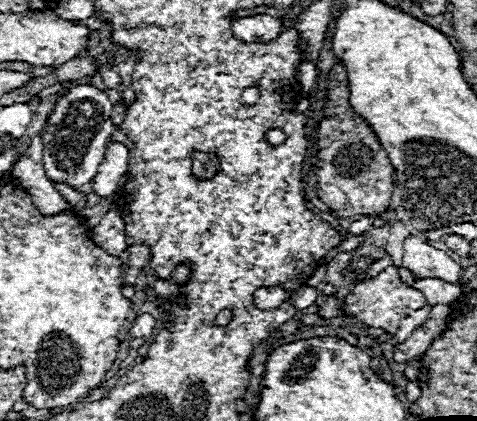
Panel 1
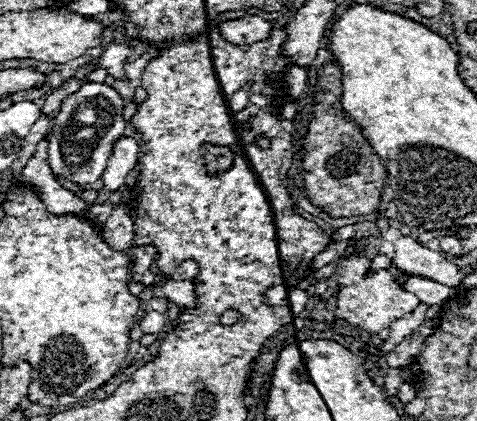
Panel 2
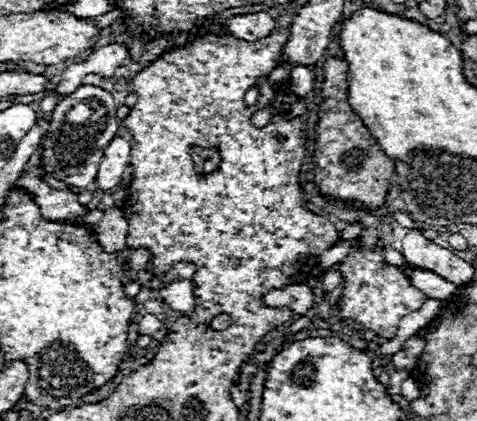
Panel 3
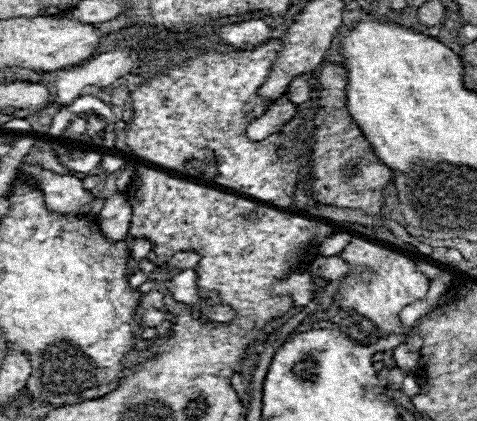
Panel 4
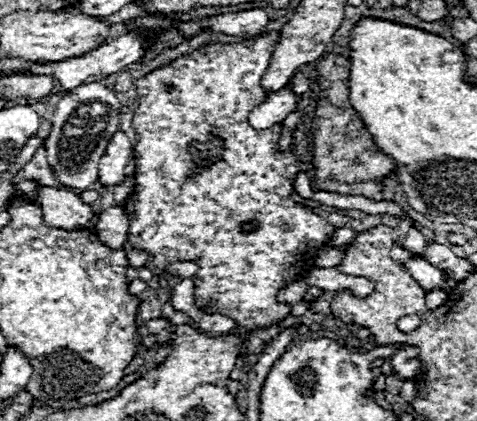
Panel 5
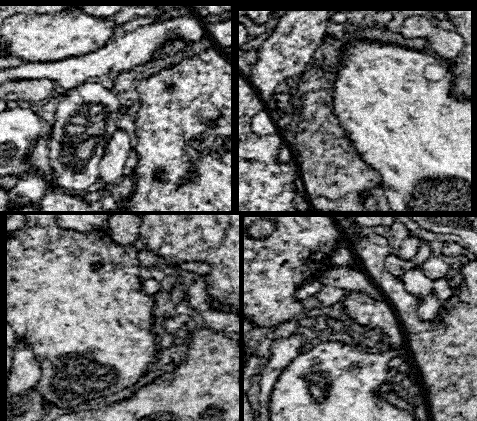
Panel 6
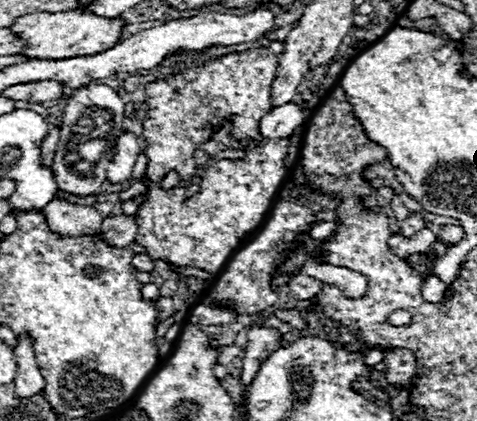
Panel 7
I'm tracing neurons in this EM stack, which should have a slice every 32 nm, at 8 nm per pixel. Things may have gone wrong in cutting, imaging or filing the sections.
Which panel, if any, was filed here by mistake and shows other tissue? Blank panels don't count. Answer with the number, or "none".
none

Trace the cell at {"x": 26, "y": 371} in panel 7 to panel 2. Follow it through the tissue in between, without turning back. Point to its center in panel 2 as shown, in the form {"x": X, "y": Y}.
{"x": 14, "y": 382}

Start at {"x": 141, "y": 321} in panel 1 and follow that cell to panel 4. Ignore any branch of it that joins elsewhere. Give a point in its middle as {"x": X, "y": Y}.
{"x": 153, "y": 318}

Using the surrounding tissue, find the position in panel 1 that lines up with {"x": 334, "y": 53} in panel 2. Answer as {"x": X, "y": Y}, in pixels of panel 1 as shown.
{"x": 340, "y": 51}

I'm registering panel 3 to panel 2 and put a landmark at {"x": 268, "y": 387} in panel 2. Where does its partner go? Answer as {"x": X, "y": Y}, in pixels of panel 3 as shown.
{"x": 260, "y": 390}

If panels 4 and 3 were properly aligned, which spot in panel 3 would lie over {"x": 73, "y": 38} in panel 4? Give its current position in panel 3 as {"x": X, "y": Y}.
{"x": 74, "y": 31}

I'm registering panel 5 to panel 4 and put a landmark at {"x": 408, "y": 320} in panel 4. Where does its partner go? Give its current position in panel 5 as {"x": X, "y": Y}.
{"x": 406, "y": 329}

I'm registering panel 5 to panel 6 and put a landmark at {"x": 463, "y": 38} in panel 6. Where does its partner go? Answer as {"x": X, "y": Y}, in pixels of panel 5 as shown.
{"x": 476, "y": 23}

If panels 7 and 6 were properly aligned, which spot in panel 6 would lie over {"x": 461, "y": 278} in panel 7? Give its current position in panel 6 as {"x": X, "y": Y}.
{"x": 458, "y": 294}

